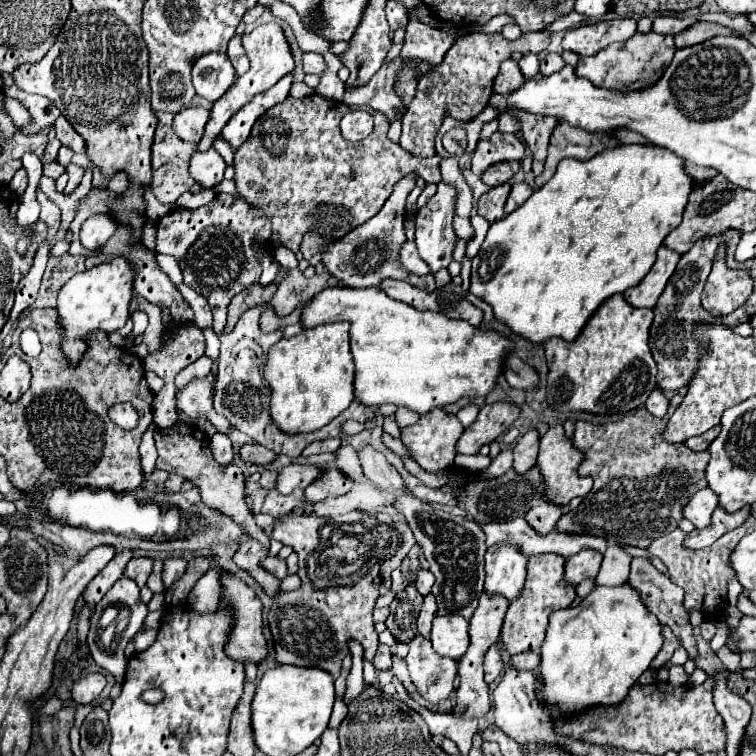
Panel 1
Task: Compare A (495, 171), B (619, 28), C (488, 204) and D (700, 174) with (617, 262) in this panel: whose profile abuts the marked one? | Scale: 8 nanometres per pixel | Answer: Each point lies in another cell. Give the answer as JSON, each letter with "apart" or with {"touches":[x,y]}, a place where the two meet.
{"A":"apart","B":"apart","C":{"touches":[499,219]},"D":{"touches":[687,173]}}

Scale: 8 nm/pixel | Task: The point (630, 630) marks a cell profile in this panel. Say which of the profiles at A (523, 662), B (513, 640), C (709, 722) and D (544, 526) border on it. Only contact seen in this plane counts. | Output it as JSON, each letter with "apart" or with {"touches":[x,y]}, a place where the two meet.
{"A":{"touches":[539,661]},"B":{"touches":[548,624]},"C":{"touches":[597,707]},"D":"apart"}

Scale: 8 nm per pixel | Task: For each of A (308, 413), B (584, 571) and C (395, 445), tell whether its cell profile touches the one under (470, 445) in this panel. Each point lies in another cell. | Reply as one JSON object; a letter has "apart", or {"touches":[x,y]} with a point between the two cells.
{"A":"apart","B":"apart","C":"apart"}

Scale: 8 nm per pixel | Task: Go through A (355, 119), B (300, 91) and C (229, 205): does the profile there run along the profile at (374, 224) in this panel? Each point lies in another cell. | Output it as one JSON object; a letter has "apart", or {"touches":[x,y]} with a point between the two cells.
{"A":"apart","B":"apart","C":"apart"}

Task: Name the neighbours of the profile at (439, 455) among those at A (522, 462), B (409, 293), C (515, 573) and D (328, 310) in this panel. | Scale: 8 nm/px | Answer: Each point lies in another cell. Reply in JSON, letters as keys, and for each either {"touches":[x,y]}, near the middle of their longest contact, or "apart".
{"A":"apart","B":"apart","C":"apart","D":{"touches":[431,409]}}

